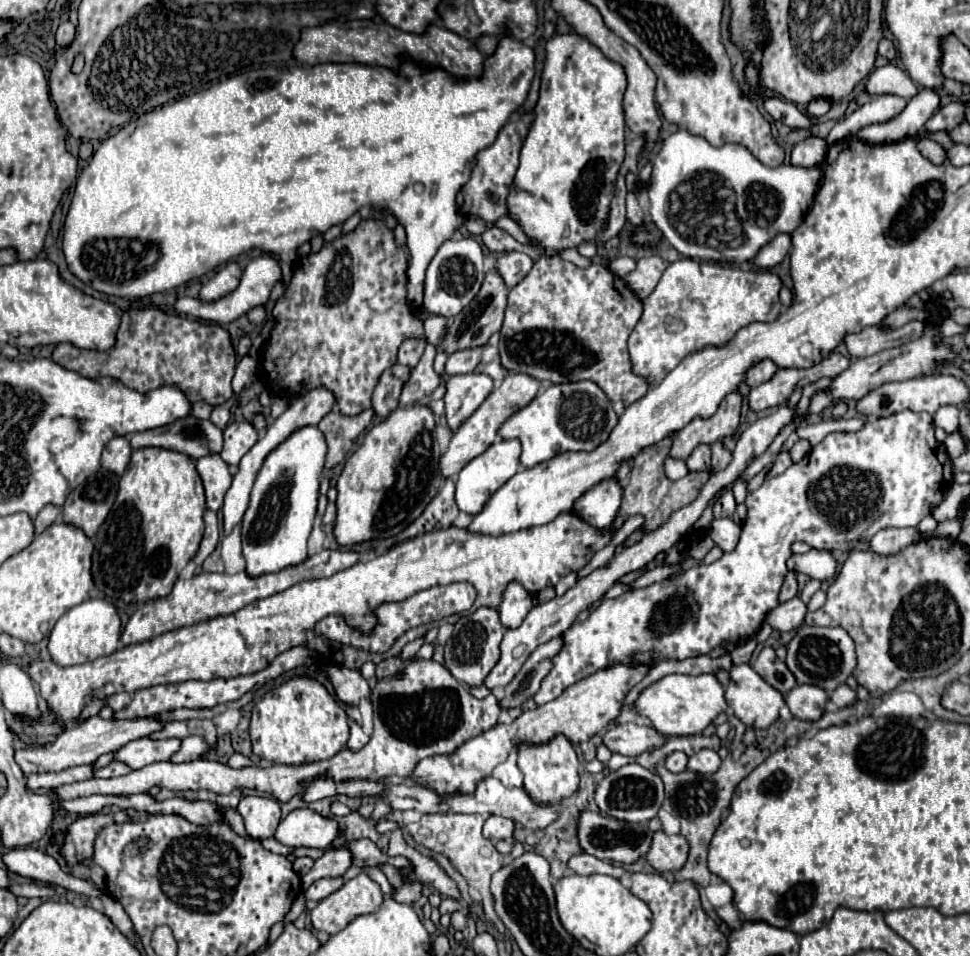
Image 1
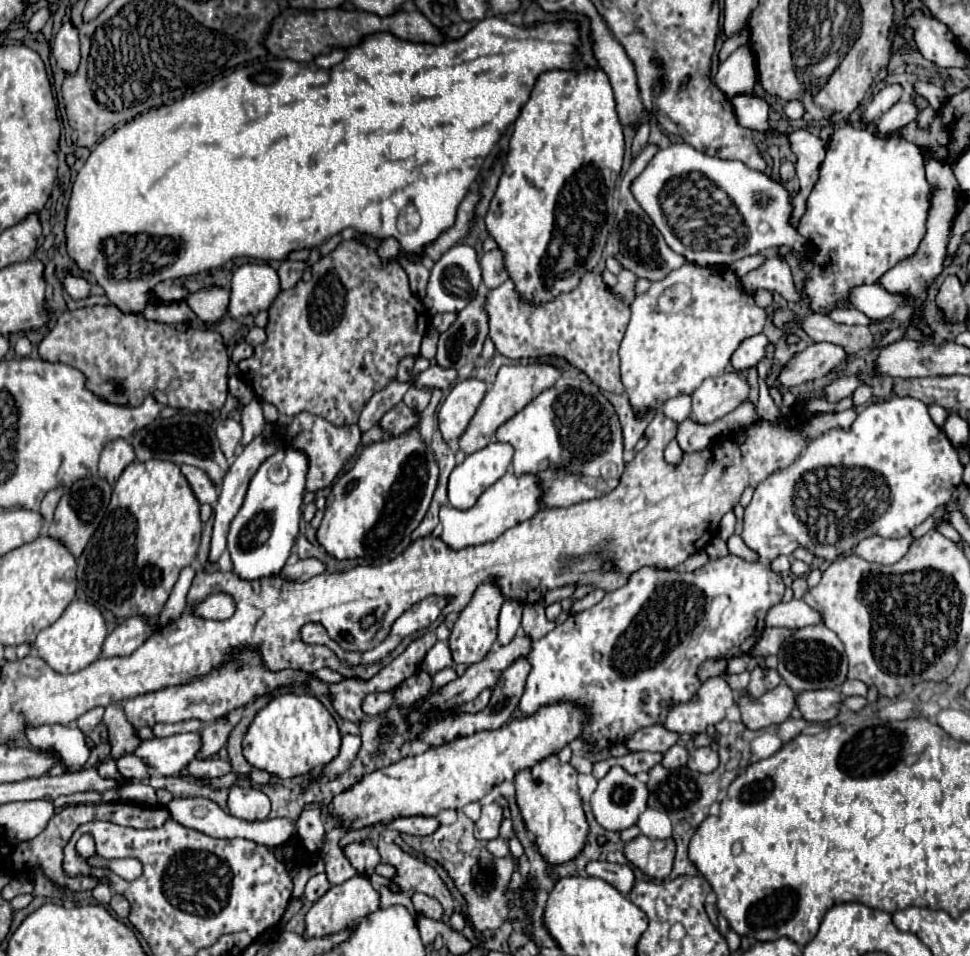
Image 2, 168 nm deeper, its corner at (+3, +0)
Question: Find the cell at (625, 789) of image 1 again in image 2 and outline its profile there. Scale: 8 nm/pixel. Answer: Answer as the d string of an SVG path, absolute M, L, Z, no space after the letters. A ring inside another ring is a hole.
M612 767L606 773L606 777L598 781L598 787L590 797L590 805L596 821L608 831L622 831L632 827L638 821L640 813L646 811L646 801L648 801L646 785L640 783L634 775L626 773L622 767Z

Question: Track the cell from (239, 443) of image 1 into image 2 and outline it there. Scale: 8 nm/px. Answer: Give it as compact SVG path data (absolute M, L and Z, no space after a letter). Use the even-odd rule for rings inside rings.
M220 419L216 425L216 437L226 457L232 457L242 439L242 425L236 419Z

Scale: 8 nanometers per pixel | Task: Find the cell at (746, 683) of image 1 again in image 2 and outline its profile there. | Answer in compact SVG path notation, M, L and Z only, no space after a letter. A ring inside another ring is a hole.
M780 683L758 699L742 695L738 699L738 707L746 727L764 729L770 725L780 725L790 717L796 707L796 693L786 683Z

